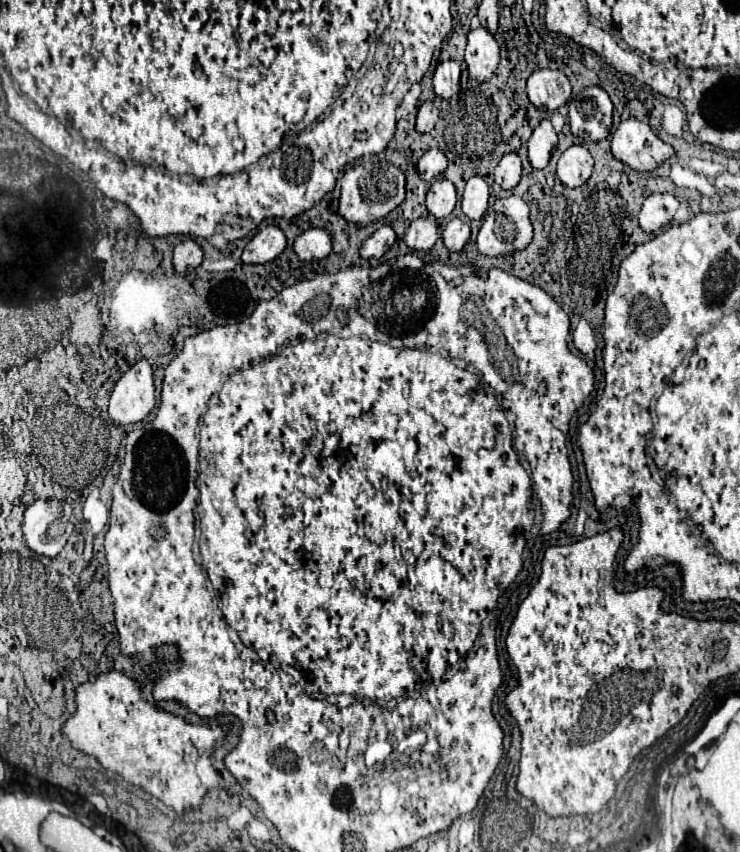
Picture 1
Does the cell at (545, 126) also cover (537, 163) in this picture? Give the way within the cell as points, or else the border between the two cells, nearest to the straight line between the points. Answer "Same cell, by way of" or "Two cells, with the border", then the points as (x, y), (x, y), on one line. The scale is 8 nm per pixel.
Same cell, by way of (541, 145)

